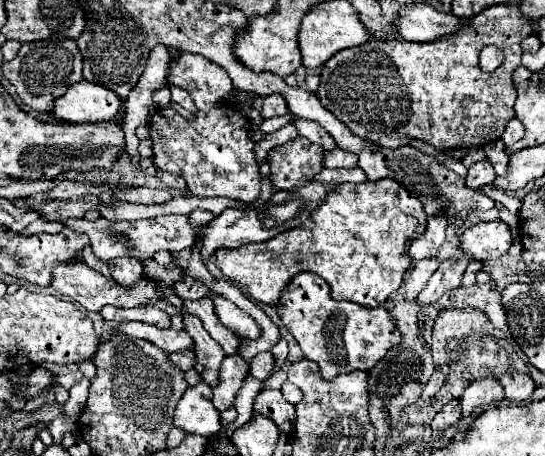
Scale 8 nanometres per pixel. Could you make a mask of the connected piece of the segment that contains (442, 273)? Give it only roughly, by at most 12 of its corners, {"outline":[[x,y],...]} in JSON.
{"outline":[[468,255],[440,263],[420,305],[436,305],[444,293],[460,287]]}

